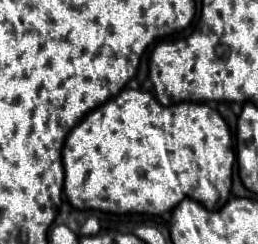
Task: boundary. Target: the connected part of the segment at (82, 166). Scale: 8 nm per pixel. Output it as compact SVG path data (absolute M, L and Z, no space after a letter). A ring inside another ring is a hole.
M125 88L119 96L107 100L95 108L95 112L89 112L67 136L63 146L65 196L77 210L101 210L111 214L159 216L171 212L185 198L215 210L223 208L231 196L233 162L235 152L229 127L213 108L195 102L161 106L149 92ZM199 148L203 148L209 164L195 164Z

